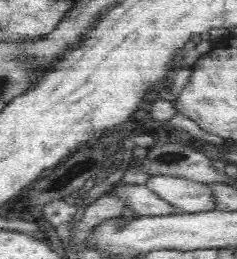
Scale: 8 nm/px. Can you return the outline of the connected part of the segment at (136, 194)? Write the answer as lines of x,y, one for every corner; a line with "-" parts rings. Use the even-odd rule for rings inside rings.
118,182
107,192
116,195
127,207
137,211
142,216
168,216
168,214
180,214
180,208
167,203
158,194
148,189
146,185
136,185

